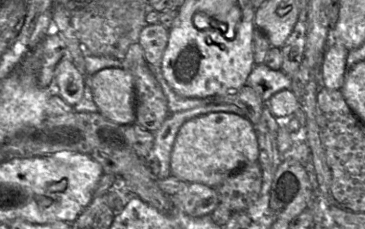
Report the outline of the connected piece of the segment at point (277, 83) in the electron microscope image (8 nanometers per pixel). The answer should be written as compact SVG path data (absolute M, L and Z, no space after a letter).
M256 64L248 76L245 86L253 88L264 102L268 102L275 93L291 89L292 78L282 70L274 71L265 64Z

